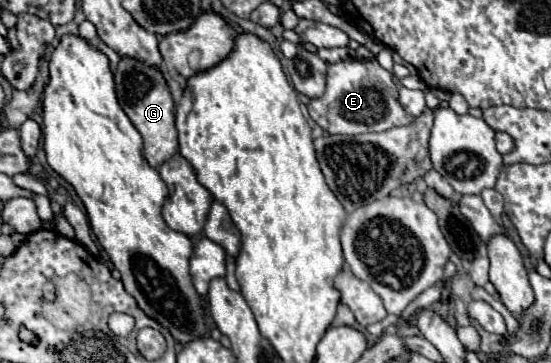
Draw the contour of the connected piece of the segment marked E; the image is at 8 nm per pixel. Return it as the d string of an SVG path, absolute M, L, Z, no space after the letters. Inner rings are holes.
M346 58L334 64L328 64L326 92L320 98L310 100L310 116L330 134L366 134L366 132L384 132L396 126L406 126L414 120L398 104L398 86L394 76L384 70L374 58L356 60Z

